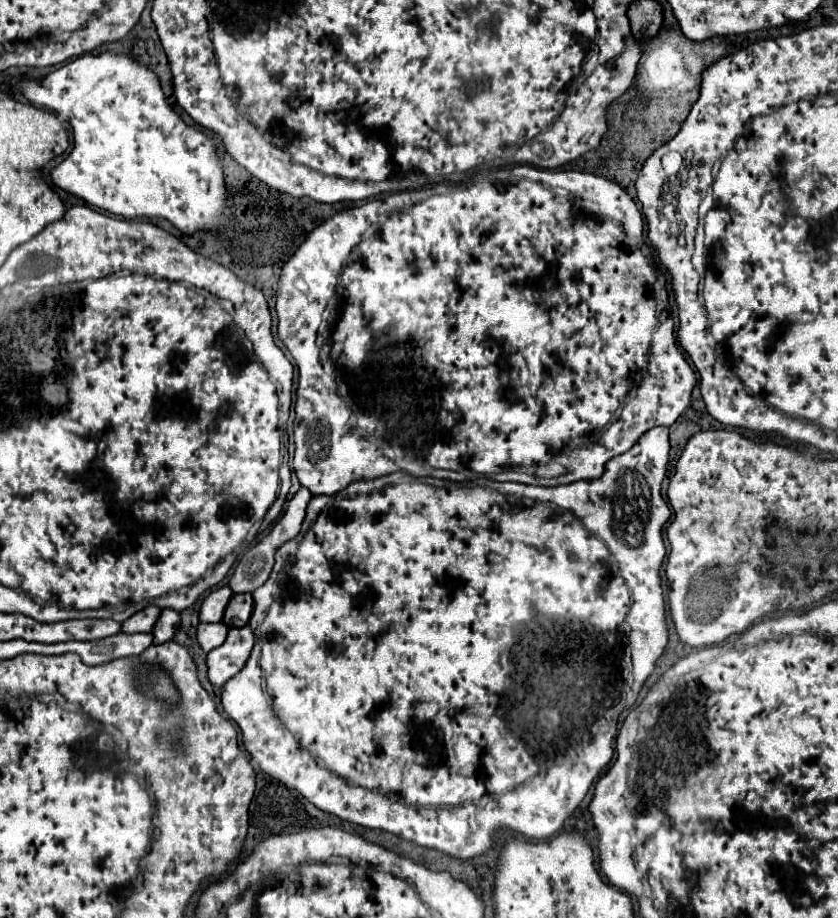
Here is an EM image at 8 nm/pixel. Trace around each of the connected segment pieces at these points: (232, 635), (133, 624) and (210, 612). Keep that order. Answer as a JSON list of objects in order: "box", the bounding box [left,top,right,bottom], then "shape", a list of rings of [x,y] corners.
[{"box":[207,625,255,687],"shape":[[[249,625],[241,629],[229,629],[225,643],[207,653],[209,681],[217,687],[223,687],[237,671],[241,671],[249,659],[255,637]]]},{"box":[121,605,161,633],"shape":[[[153,605],[151,607],[145,607],[143,611],[139,611],[133,617],[129,617],[123,623],[123,629],[121,631],[125,631],[125,633],[149,633],[155,627],[159,615],[161,615],[161,609],[159,607],[153,607]]]},{"box":[199,587,233,623],"shape":[[[219,587],[219,589],[215,589],[215,591],[211,591],[207,597],[205,597],[205,601],[201,603],[201,613],[199,613],[199,619],[203,621],[203,623],[217,623],[217,621],[221,621],[221,617],[223,617],[223,613],[225,613],[225,607],[227,607],[227,603],[229,603],[229,599],[231,599],[231,595],[233,595],[233,591],[231,591],[231,587]]]}]

